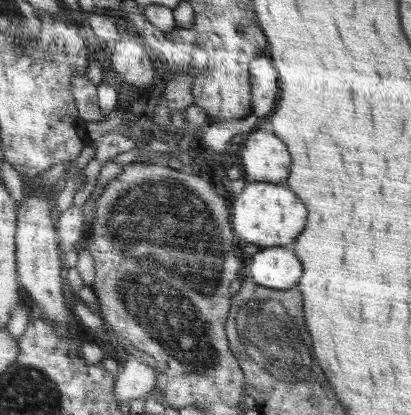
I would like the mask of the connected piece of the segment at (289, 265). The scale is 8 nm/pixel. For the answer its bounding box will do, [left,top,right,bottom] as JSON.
[248,246,302,291]

